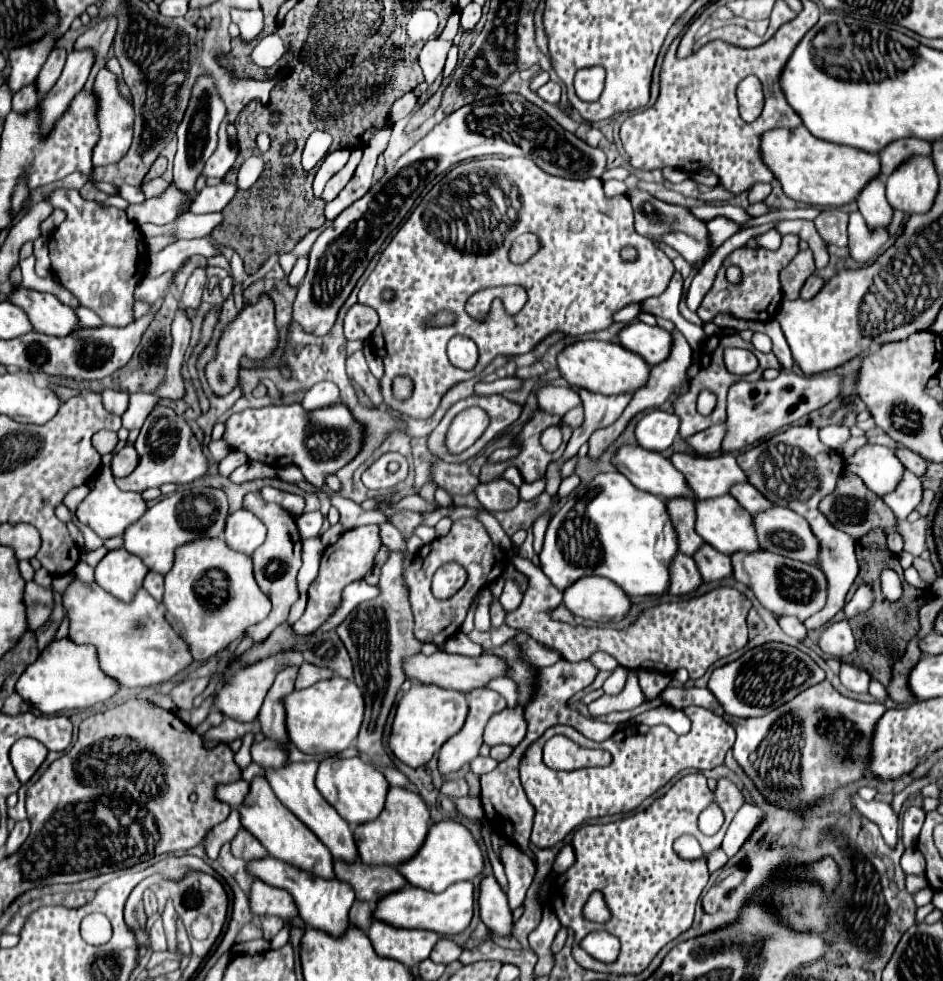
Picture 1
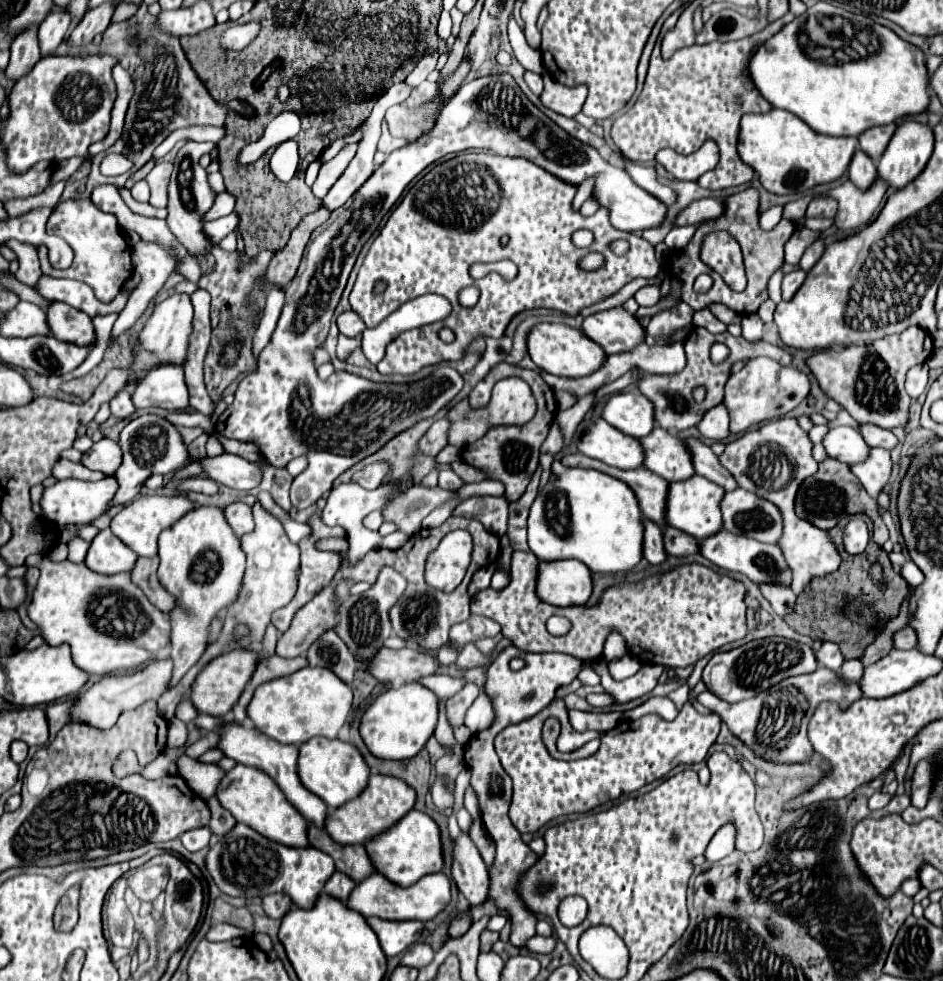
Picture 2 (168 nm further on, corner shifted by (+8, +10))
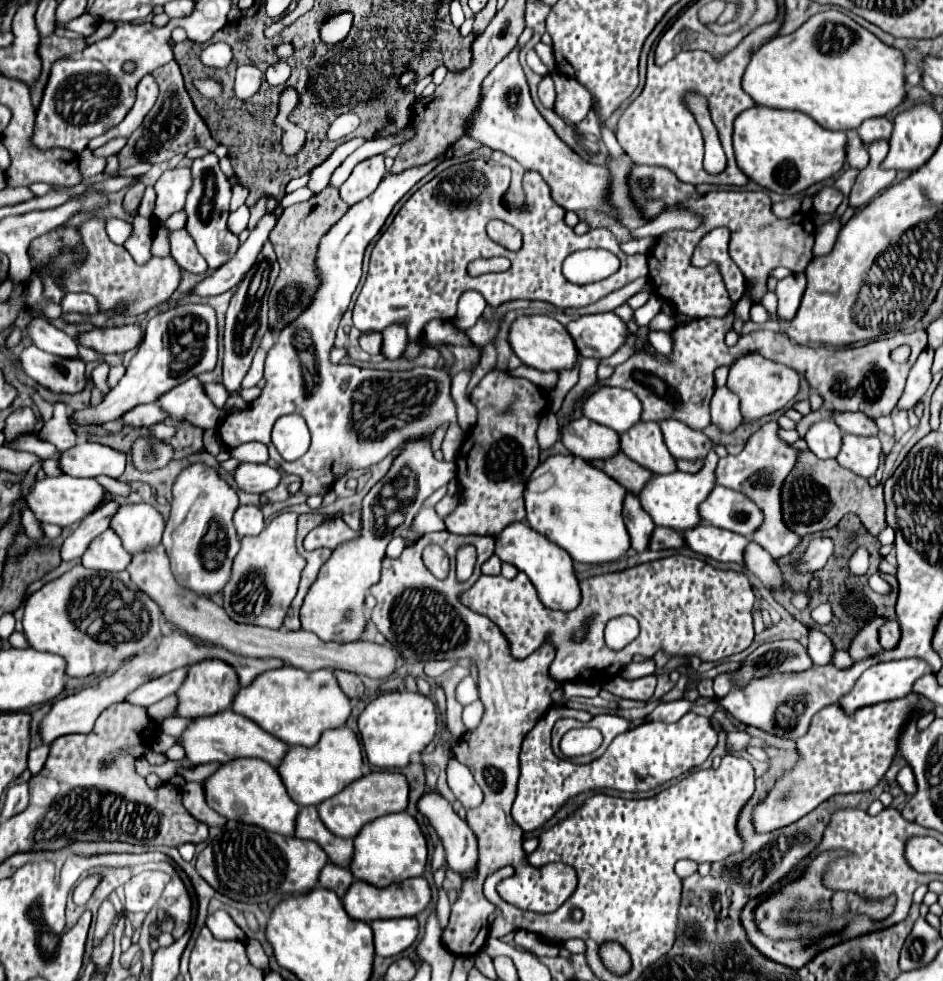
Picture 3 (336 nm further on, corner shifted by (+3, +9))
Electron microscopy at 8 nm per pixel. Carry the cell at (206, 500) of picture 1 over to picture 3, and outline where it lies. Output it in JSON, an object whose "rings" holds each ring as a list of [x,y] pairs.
{"rings":[[[120,504],[110,528],[120,536],[122,546],[130,554],[136,554],[144,548],[160,544],[164,520],[150,504]]]}

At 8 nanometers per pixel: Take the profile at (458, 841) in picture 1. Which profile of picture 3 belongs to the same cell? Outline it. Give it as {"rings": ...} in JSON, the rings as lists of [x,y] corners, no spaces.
{"rings":[[[398,812],[380,816],[358,832],[358,836],[354,838],[352,864],[348,868],[352,870],[352,876],[356,880],[368,882],[376,888],[386,888],[406,878],[422,876],[426,868],[426,858],[428,858],[426,838],[420,832],[418,822],[408,812]]]}

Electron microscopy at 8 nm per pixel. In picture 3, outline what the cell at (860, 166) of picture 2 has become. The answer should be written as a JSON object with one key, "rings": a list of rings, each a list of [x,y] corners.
{"rings":[[[852,130],[852,132],[846,132],[848,136],[848,144],[846,144],[846,160],[852,168],[858,168],[862,170],[866,164],[868,164],[868,146],[860,140],[858,132]]]}

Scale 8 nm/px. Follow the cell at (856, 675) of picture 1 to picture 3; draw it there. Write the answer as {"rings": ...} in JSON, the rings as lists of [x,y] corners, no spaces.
{"rings":[[[816,628],[808,630],[808,646],[806,646],[806,650],[808,650],[808,656],[812,658],[812,662],[814,662],[816,666],[820,666],[820,664],[830,664],[830,662],[832,662],[834,646],[832,646],[832,642],[828,640],[828,636],[822,634],[822,632],[816,630]]]}

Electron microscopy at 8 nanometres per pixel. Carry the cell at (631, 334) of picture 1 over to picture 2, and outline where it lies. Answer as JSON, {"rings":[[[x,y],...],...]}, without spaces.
{"rings":[[[623,307],[595,313],[583,321],[583,333],[599,343],[607,355],[633,351],[645,341],[645,327]]]}

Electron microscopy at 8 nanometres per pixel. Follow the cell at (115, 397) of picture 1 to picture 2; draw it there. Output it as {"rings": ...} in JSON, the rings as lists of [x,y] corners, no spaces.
{"rings":[[[125,387],[111,399],[109,407],[111,407],[111,415],[115,415],[115,417],[119,417],[119,419],[131,417],[131,415],[135,413],[135,407],[133,407],[133,403],[131,403],[131,395],[127,393]]]}

